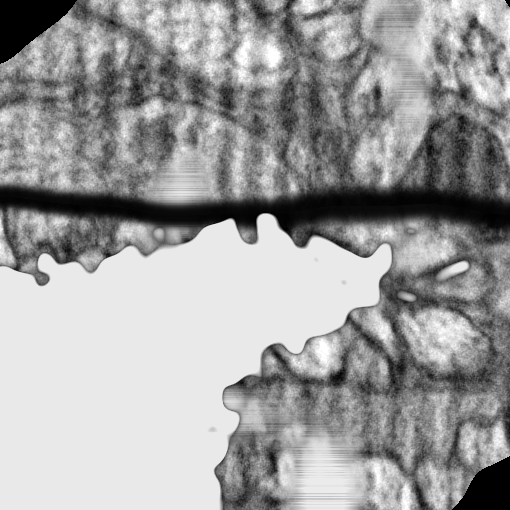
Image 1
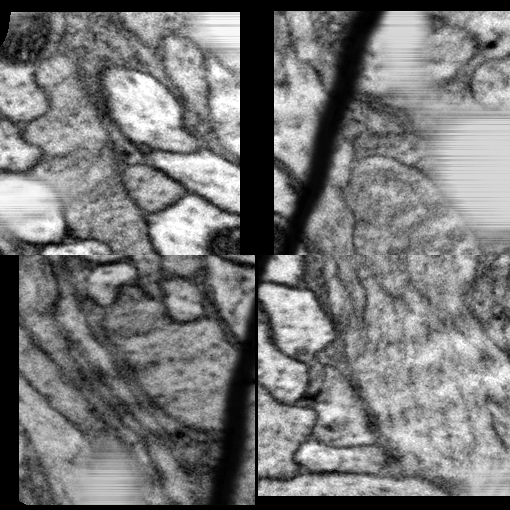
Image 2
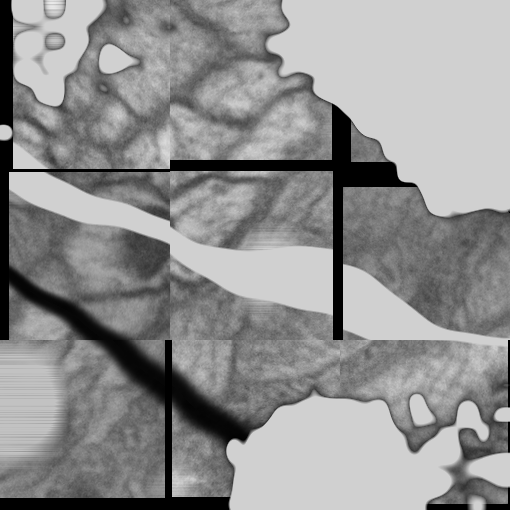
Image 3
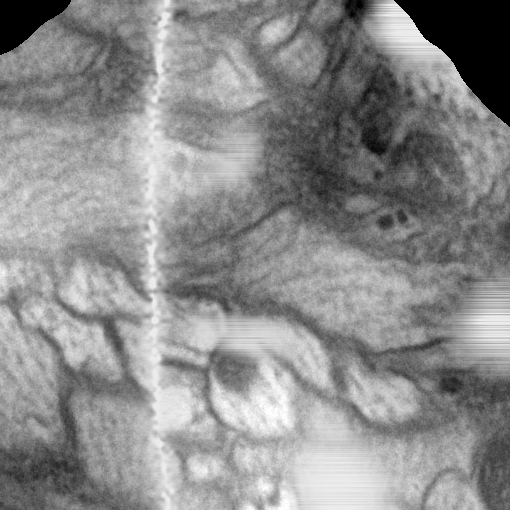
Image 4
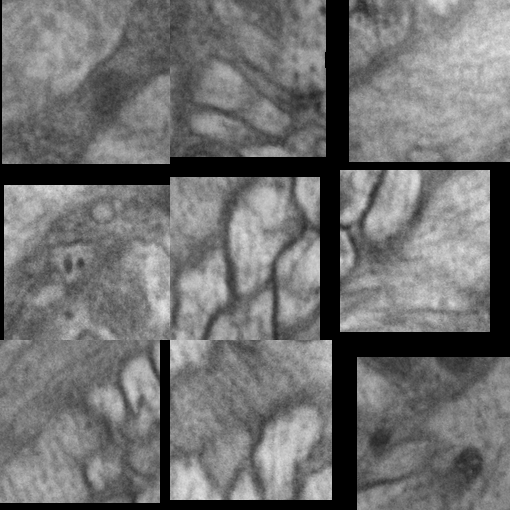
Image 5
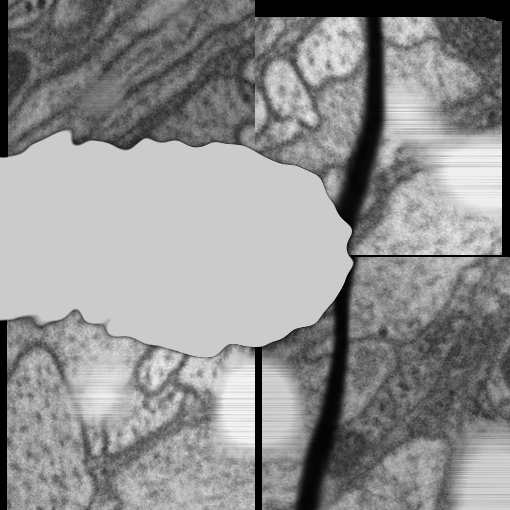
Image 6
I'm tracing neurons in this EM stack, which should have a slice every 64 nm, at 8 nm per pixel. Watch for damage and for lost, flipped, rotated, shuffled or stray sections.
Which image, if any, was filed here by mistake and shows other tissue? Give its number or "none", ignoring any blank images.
none

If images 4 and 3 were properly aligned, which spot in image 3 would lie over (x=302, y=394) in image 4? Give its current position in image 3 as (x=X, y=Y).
(x=86, y=291)

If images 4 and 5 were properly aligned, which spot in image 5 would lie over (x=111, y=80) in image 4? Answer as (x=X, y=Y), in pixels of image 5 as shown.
(x=41, y=147)

